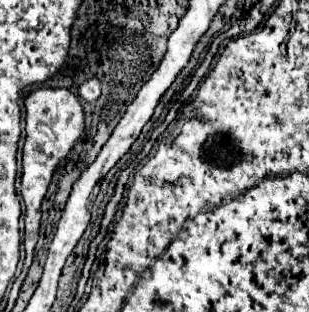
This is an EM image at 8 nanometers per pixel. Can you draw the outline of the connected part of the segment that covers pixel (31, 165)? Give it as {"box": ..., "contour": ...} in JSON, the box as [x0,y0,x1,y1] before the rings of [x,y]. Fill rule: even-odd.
{"box":[21,88,83,268],"contour":[[[37,88],[25,96],[25,146],[23,146],[23,176],[21,176],[21,196],[25,202],[25,268],[29,268],[33,258],[33,248],[39,238],[41,222],[41,200],[51,182],[55,164],[75,146],[75,140],[83,134],[83,108],[75,94],[67,88]]]}

